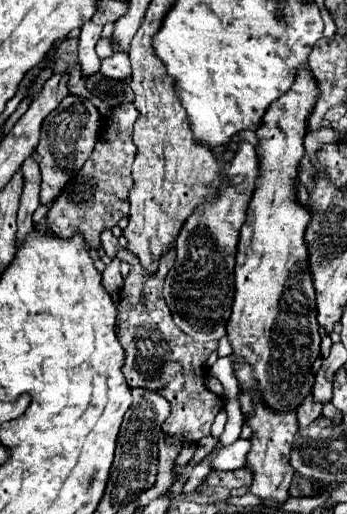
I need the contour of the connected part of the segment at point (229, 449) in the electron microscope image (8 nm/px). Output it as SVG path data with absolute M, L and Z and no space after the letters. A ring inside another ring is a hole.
M236 440L232 446L222 446L218 456L212 460L216 470L236 470L244 466L244 456L250 448L250 440Z

